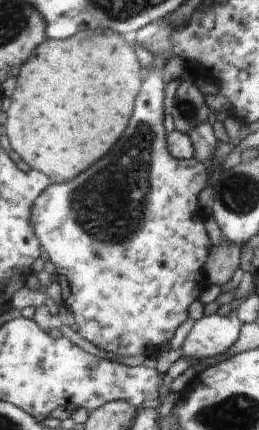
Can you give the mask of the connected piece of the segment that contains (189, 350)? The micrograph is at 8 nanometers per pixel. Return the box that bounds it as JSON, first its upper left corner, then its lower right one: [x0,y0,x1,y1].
[182,309,242,360]

